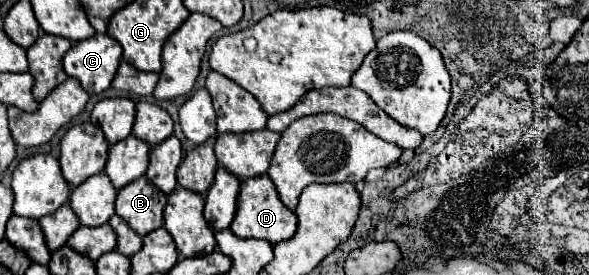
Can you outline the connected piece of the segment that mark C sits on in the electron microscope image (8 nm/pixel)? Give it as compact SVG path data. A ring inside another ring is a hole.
M95 33L93 37L75 43L63 57L63 67L69 77L77 77L85 91L105 91L119 67L123 49L109 35Z

